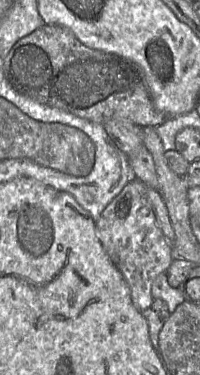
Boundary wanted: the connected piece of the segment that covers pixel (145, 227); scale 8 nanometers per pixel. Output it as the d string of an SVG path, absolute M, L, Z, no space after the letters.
M132 177L123 190L112 199L96 222L97 236L131 290L134 306L140 311L151 308L154 298L151 288L154 279L166 273L173 259L173 244L169 243L156 222L147 196L148 186Z

